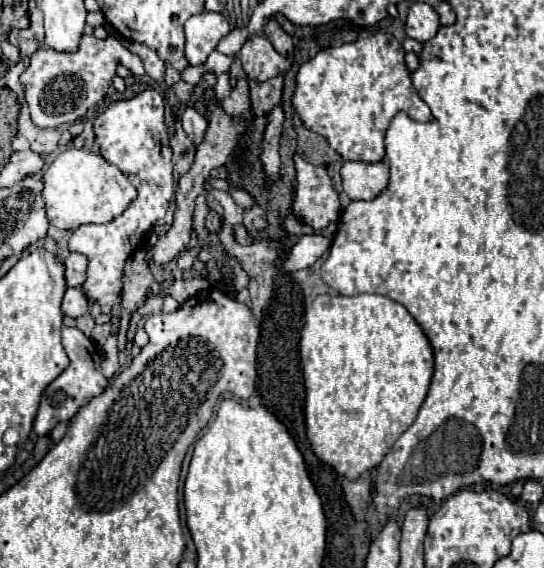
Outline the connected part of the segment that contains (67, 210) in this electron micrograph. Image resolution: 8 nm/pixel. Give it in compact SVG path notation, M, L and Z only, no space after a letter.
M71 148L61 152L43 174L43 200L47 218L53 226L75 230L81 224L103 224L119 216L137 196L131 182L109 164L101 154L87 152L85 148Z

